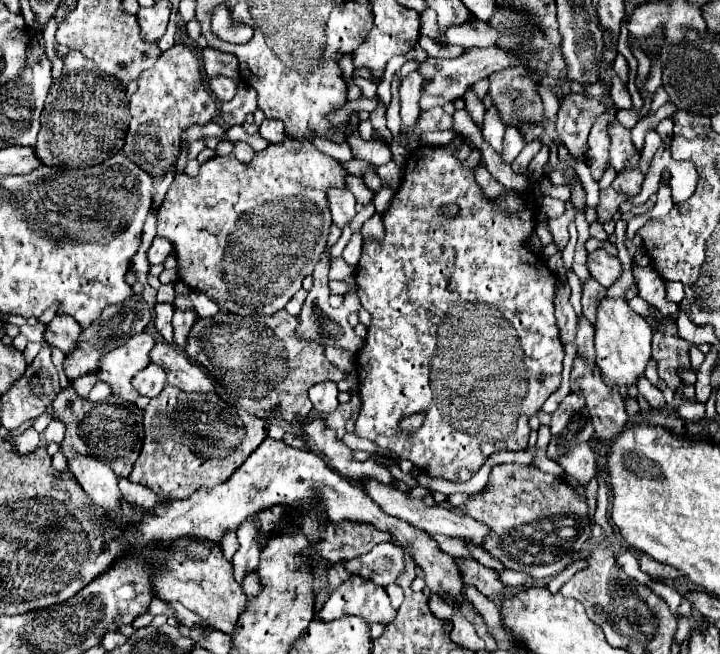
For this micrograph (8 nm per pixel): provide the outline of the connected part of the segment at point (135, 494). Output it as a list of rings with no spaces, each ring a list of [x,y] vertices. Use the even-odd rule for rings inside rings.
[[[120,479],[120,481],[118,481],[118,487],[120,487],[120,491],[122,491],[122,495],[124,495],[124,499],[126,499],[128,503],[142,505],[144,509],[150,509],[150,507],[154,507],[156,503],[162,503],[162,499],[160,499],[158,495],[154,495],[154,493],[148,491],[148,489],[144,489],[142,485],[134,485],[134,483],[128,481],[128,479]]]

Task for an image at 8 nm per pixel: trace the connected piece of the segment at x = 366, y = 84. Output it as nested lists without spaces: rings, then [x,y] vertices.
[[[354,76],[350,82],[345,82],[347,87],[350,87],[352,85],[360,87],[363,95],[366,97],[374,97],[376,95],[377,84],[371,82],[370,80]]]

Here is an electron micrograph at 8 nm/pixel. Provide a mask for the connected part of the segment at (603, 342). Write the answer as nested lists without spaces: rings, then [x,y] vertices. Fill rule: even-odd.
[[[604,297],[598,307],[598,321],[596,321],[596,365],[602,373],[602,379],[610,389],[614,387],[632,387],[638,383],[638,377],[644,375],[646,365],[652,357],[652,329],[646,319],[634,313],[626,299],[610,299]]]

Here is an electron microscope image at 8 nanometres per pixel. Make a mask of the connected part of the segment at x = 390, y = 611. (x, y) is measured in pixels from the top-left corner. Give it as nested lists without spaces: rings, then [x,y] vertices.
[[[352,575],[350,581],[344,581],[330,593],[328,601],[318,613],[322,621],[340,619],[342,615],[360,615],[368,623],[390,623],[396,617],[396,609],[390,605],[390,597],[384,587]]]

